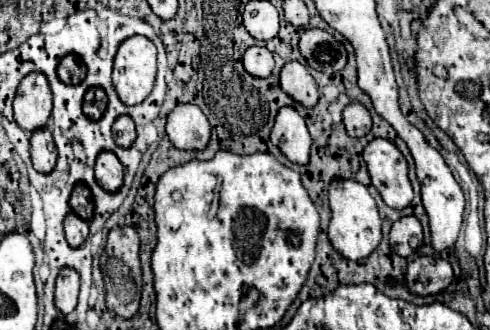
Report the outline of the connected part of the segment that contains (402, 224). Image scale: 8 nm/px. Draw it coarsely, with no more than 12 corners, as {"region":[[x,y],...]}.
{"region":[[402,217],[392,225],[390,247],[412,257],[422,245],[422,223]]}

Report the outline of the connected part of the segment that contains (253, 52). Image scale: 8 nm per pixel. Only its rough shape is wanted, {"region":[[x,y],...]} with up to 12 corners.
{"region":[[260,45],[248,47],[242,61],[254,77],[268,77],[272,53]]}

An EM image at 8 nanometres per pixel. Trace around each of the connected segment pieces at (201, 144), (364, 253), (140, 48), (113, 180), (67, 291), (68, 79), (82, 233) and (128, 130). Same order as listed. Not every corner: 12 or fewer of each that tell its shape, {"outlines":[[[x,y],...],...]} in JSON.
{"outlines":[[[180,103],[166,121],[178,149],[204,149],[210,123],[194,103]],[[352,179],[330,185],[328,237],[342,257],[368,257],[382,219],[368,189]],[[120,43],[112,83],[126,105],[142,103],[156,79],[156,45]],[[112,151],[96,159],[96,181],[106,191],[122,187],[122,163]],[[64,267],[56,277],[54,305],[72,313],[80,275]],[[68,53],[58,65],[58,77],[68,85],[86,77],[84,61]],[[70,211],[64,233],[70,247],[88,237],[88,223]],[[120,115],[112,125],[114,143],[130,147],[136,129],[130,115]]]}

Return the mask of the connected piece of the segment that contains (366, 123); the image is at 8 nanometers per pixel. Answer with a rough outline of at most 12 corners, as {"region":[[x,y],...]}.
{"region":[[362,103],[344,109],[350,137],[364,137],[372,129],[372,117]]}

